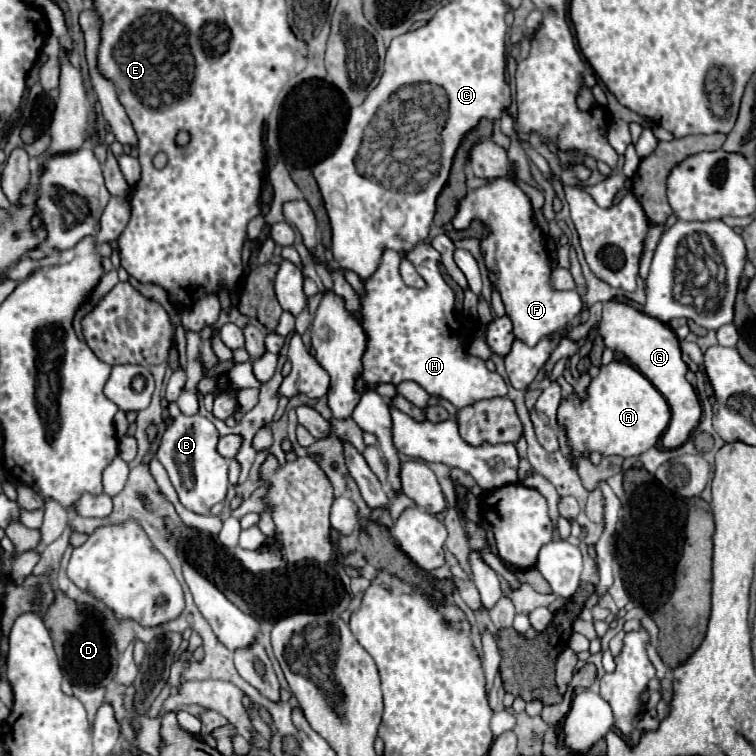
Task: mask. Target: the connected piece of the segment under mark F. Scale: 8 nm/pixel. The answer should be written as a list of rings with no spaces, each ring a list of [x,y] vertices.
[[[496,179],[496,183],[468,193],[460,201],[452,223],[468,227],[472,219],[480,219],[490,229],[490,235],[482,241],[484,263],[502,295],[506,315],[514,323],[514,335],[528,345],[536,345],[540,337],[564,329],[582,311],[582,301],[576,291],[554,291],[550,287],[550,261],[544,253],[544,237],[534,223],[528,197],[510,179]]]

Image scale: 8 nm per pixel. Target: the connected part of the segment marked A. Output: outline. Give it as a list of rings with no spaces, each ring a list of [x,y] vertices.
[[[618,361],[600,367],[598,377],[590,381],[584,401],[578,401],[576,395],[572,395],[558,407],[558,423],[566,427],[568,443],[576,459],[580,459],[584,451],[600,451],[602,455],[620,455],[620,457],[640,455],[642,451],[648,451],[650,447],[658,445],[660,435],[668,427],[668,421],[670,421],[670,407],[666,399],[658,393],[658,389],[630,363],[618,363]]]

